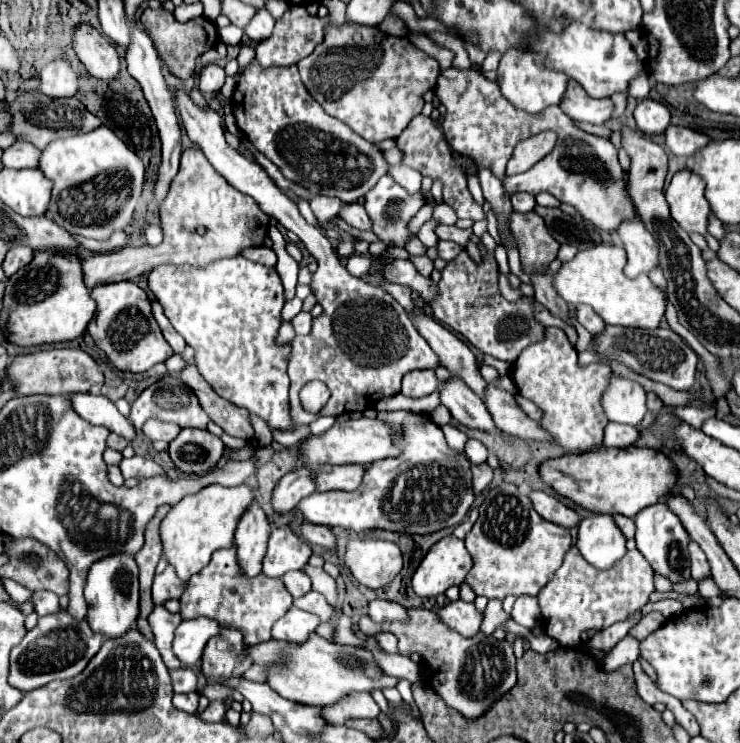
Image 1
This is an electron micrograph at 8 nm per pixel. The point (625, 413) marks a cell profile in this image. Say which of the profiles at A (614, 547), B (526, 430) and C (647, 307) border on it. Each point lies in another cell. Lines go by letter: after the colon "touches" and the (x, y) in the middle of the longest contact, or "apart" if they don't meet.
A: apart
B: apart
C: apart

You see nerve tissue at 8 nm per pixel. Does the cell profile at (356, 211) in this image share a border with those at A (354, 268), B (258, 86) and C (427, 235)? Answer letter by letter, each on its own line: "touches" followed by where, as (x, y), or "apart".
A: apart
B: touches (348, 203)
C: apart

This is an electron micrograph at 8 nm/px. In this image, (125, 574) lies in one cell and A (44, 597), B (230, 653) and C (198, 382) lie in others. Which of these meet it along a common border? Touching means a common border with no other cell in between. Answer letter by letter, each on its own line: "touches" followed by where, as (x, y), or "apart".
A: apart
B: apart
C: apart

